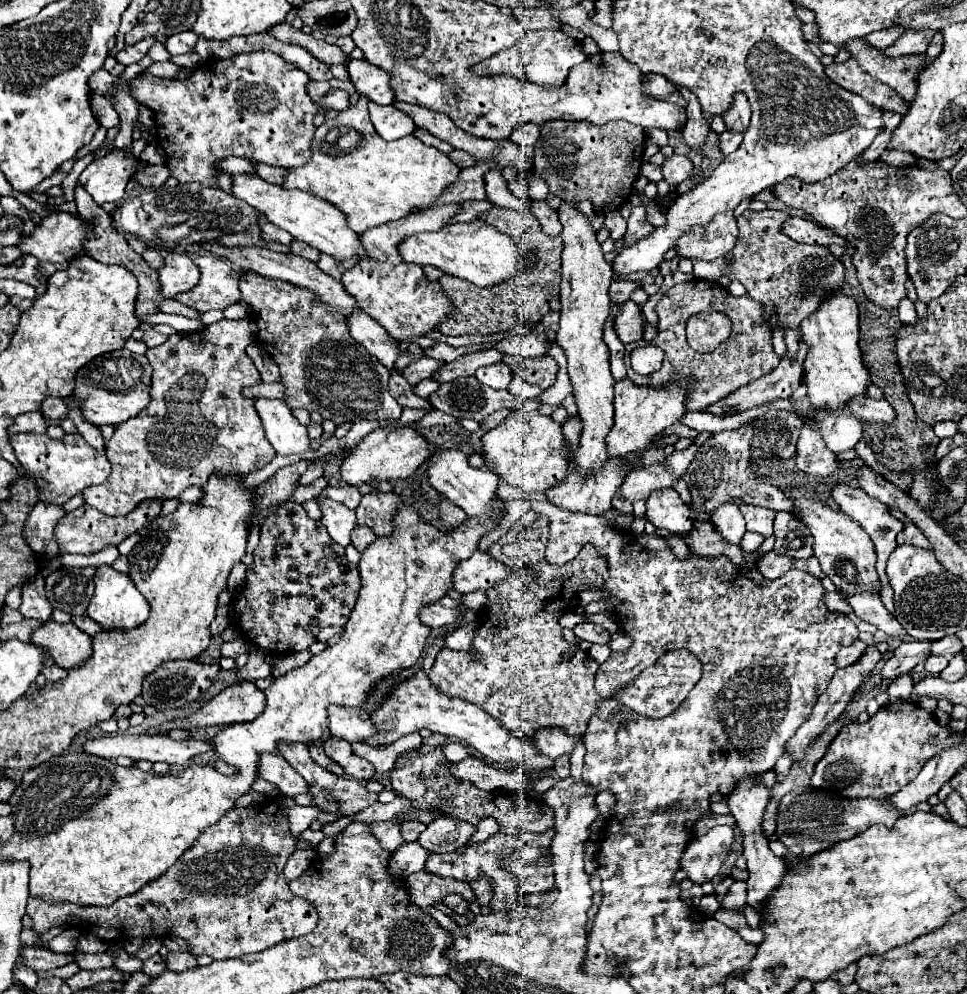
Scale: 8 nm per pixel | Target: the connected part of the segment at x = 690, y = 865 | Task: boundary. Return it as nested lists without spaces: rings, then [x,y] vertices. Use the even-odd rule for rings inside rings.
[[[713,827],[705,835],[693,839],[689,847],[685,849],[679,869],[685,871],[685,875],[693,883],[707,883],[717,873],[721,863],[725,861],[727,853],[731,851],[733,843],[733,827]]]

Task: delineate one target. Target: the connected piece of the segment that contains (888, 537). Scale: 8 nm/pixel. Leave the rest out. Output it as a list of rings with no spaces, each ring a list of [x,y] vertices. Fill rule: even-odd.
[[[837,485],[837,487],[833,489],[833,499],[835,499],[835,503],[839,505],[839,509],[841,509],[843,513],[847,513],[853,521],[861,523],[861,527],[863,527],[863,529],[869,533],[869,537],[873,539],[873,543],[875,543],[875,551],[877,551],[877,573],[882,586],[881,600],[889,612],[894,614],[894,593],[893,589],[889,585],[889,580],[885,570],[889,553],[897,547],[895,537],[897,537],[897,533],[903,529],[903,523],[901,523],[899,519],[895,519],[895,517],[889,513],[889,507],[887,507],[887,505],[883,505],[879,499],[867,495],[863,489],[849,487],[849,485]]]

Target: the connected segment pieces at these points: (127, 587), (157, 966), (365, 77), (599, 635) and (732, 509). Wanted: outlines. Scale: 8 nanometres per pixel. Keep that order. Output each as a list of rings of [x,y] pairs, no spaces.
[[[101,565],[95,571],[95,595],[89,603],[89,617],[93,621],[97,621],[99,625],[103,625],[105,631],[111,629],[133,629],[145,623],[145,619],[149,619],[151,615],[151,607],[149,603],[143,599],[143,595],[137,591],[135,583],[129,579],[127,573],[119,573],[115,571],[111,565]]]
[[[153,955],[151,959],[147,959],[147,961],[143,963],[143,971],[145,971],[147,975],[151,975],[151,977],[157,977],[159,973],[163,973],[165,969],[163,969],[163,959],[161,959],[161,955]]]
[[[353,59],[347,65],[351,83],[355,85],[357,93],[363,97],[369,97],[375,103],[381,105],[391,105],[395,101],[391,79],[387,71],[381,71],[379,67],[373,67],[367,59]]]
[[[579,623],[579,625],[575,625],[573,633],[577,635],[577,639],[589,641],[589,643],[609,643],[609,633],[599,625]]]
[[[723,503],[721,507],[717,507],[717,511],[713,511],[711,515],[711,521],[727,541],[739,545],[745,533],[745,519],[741,519],[741,511],[735,503]]]

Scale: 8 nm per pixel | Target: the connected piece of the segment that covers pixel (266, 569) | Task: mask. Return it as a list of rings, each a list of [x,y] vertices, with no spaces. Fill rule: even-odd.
[[[283,503],[261,527],[261,541],[253,553],[253,563],[245,571],[245,583],[233,598],[235,615],[239,615],[237,631],[271,657],[283,657],[309,649],[315,641],[329,641],[343,631],[359,593],[359,569],[345,557],[345,549],[329,537],[319,519],[311,519],[301,503]]]

